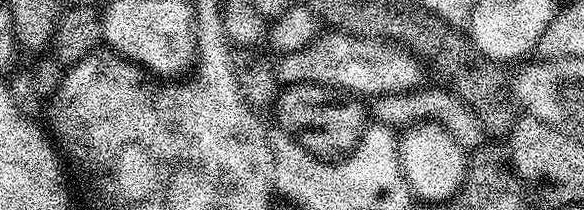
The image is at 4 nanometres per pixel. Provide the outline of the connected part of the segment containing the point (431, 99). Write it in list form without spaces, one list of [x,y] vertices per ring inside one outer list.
[[[427,85],[401,94],[380,95],[372,102],[374,103],[371,105],[372,116],[374,118],[376,116],[378,118],[376,120],[382,126],[388,126],[392,129],[405,129],[424,121],[437,122],[464,150],[473,151],[484,141],[487,141],[484,123],[473,110],[461,101],[456,93],[448,88],[445,89]]]

